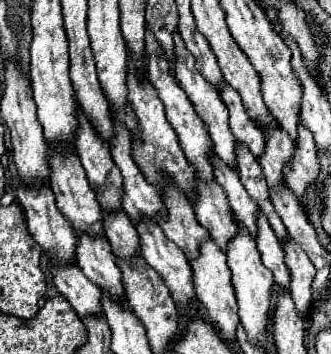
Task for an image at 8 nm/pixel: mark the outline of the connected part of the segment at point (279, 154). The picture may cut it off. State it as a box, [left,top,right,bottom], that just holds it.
[257,126,293,188]

